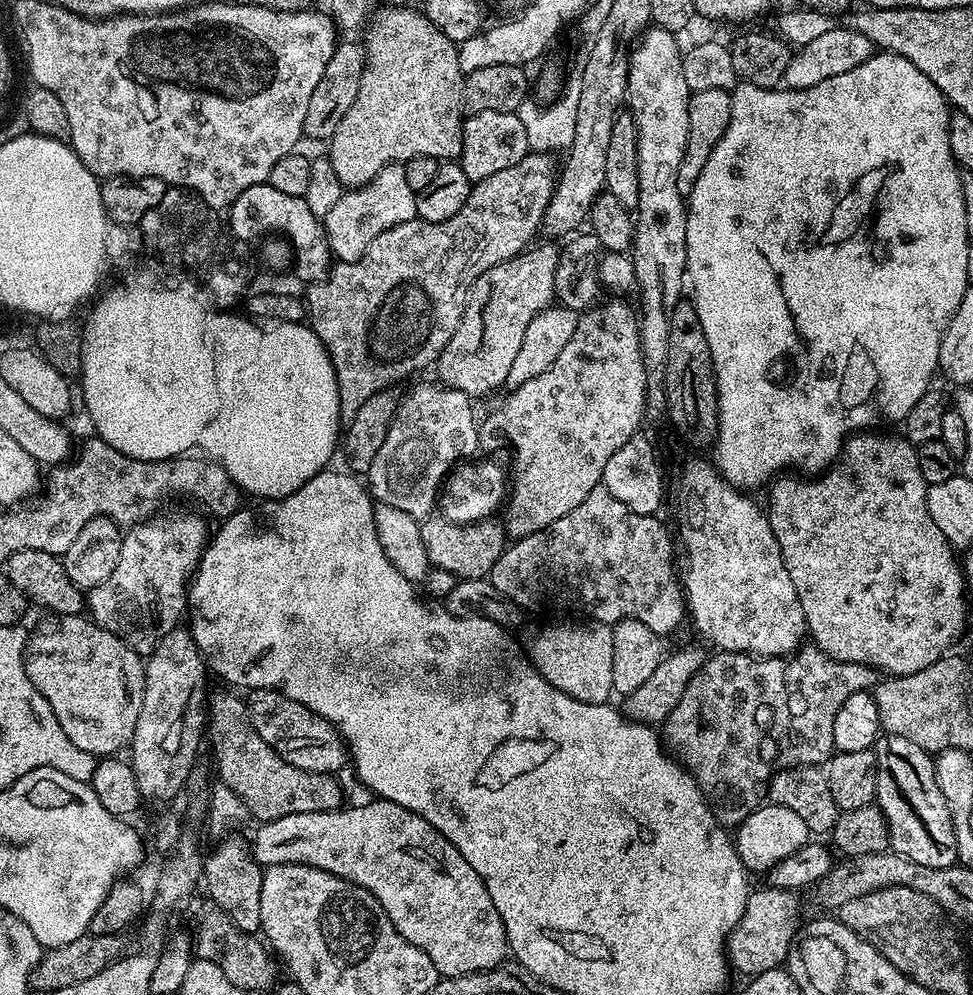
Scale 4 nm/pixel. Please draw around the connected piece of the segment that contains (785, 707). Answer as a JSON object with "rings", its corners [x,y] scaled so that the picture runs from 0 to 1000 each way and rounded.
{"rings":[[[838,649],[823,650],[820,657],[815,658],[813,661],[775,659],[767,655],[742,654],[737,654],[735,658],[729,658],[725,662],[724,668],[717,673],[717,677],[713,677],[713,681],[709,681],[701,702],[697,702],[697,710],[693,710],[693,714],[689,714],[687,721],[681,724],[680,744],[694,757],[704,773],[710,775],[711,781],[715,783],[717,790],[721,794],[721,798],[728,803],[728,811],[736,819],[736,825],[744,829],[745,833],[752,834],[760,830],[774,814],[781,811],[787,800],[787,789],[792,785],[799,774],[811,771],[815,766],[843,770],[855,763],[857,759],[857,721],[860,720],[865,706],[869,706],[869,702],[874,702],[874,697],[899,691],[902,686],[902,676],[893,667],[865,665],[853,661],[844,651]]]}

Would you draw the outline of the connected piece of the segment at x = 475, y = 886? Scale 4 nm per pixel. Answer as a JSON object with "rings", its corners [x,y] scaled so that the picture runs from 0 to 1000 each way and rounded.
{"rings":[[[382,802],[379,808],[370,808],[367,812],[350,810],[344,816],[294,818],[290,822],[270,825],[264,832],[267,833],[263,841],[257,844],[257,859],[264,868],[318,868],[320,872],[349,880],[384,898],[401,927],[405,927],[405,935],[409,935],[421,951],[430,951],[430,955],[446,967],[453,982],[511,973],[523,960],[520,933],[512,915],[508,915],[504,894],[499,894],[487,870],[483,870],[483,866],[479,866],[469,851],[446,834],[438,822],[422,816],[417,810]]]}

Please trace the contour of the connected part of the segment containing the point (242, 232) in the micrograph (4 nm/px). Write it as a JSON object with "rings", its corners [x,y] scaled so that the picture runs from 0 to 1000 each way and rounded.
{"rings":[[[272,183],[265,187],[257,187],[257,191],[249,191],[249,195],[245,195],[245,199],[238,204],[238,208],[233,210],[232,217],[233,232],[247,241],[266,242],[279,235],[287,235],[295,241],[302,269],[304,265],[304,277],[312,281],[313,286],[323,285],[337,276],[343,258],[337,237],[333,234],[333,222],[323,215],[323,211],[319,211],[310,197],[290,195],[290,191],[282,191],[282,187]]]}

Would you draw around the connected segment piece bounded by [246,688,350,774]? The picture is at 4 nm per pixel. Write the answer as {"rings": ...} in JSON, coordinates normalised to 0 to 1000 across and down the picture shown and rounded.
{"rings":[[[261,691],[254,696],[253,707],[257,726],[261,734],[265,734],[269,746],[276,748],[291,764],[298,766],[298,770],[306,770],[306,774],[316,776],[345,778],[359,763],[359,753],[345,731],[314,710],[302,706],[291,694]]]}

